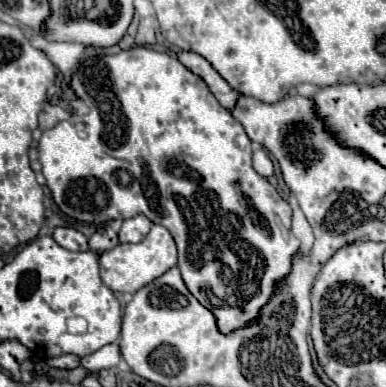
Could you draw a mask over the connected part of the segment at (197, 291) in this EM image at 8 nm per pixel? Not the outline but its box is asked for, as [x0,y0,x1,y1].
[38,46,300,334]

